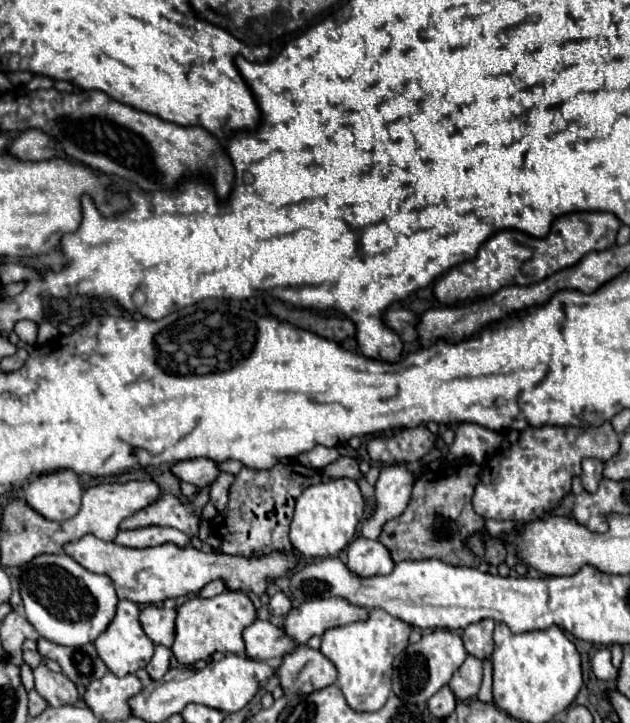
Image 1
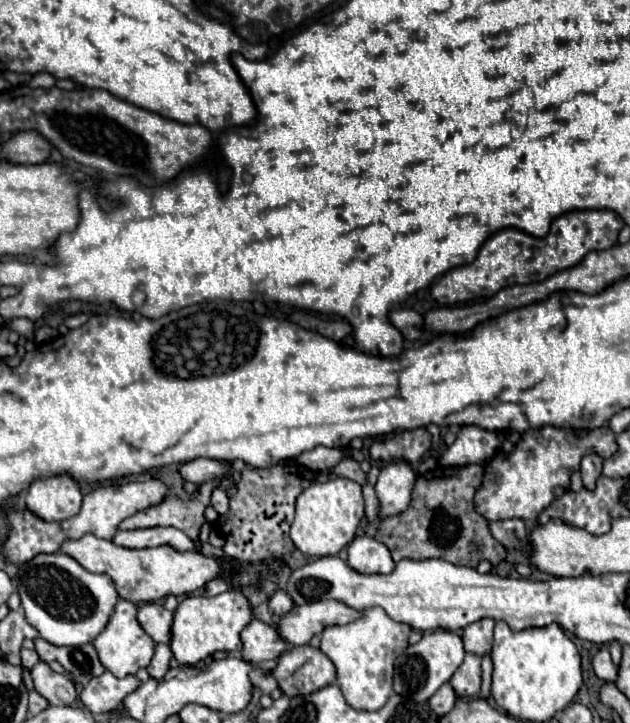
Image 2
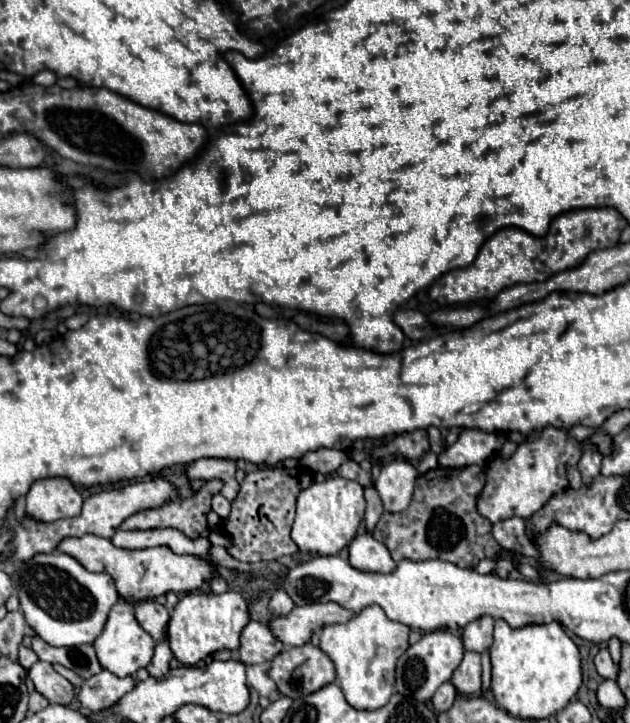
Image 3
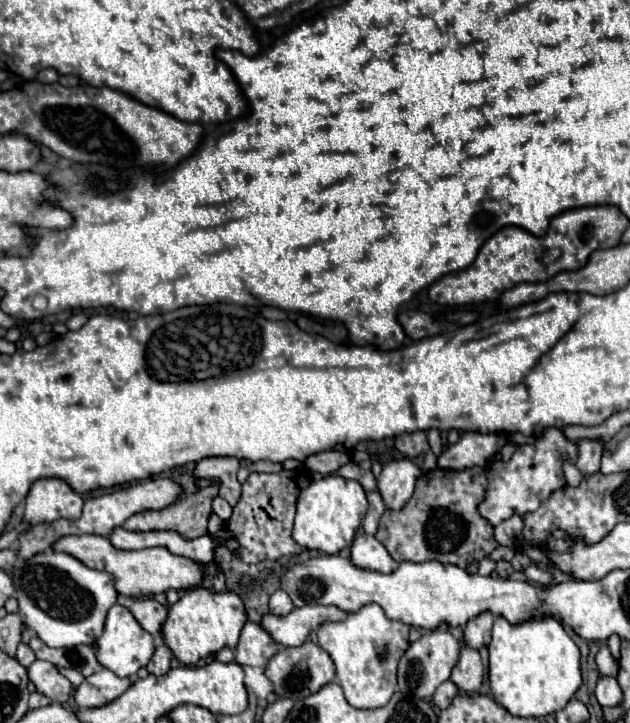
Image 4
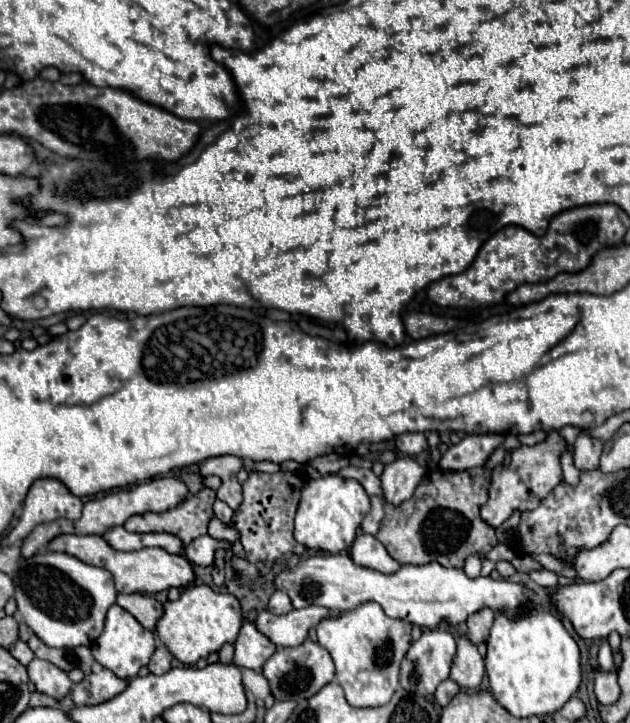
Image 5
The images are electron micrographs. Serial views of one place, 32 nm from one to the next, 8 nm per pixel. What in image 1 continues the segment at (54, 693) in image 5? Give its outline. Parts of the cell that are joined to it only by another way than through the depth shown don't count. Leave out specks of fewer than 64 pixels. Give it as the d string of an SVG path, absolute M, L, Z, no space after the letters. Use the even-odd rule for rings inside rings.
M46 664L36 666L34 670L36 692L50 704L50 706L64 706L74 704L78 700L78 690L68 676L52 672Z

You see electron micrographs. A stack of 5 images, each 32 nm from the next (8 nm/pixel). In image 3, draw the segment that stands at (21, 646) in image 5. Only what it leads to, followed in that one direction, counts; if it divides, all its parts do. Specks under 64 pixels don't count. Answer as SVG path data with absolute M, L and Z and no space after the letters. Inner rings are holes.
M20 646L20 650L18 650L18 662L20 662L26 670L28 670L36 660L38 660L38 656L32 652L32 648Z

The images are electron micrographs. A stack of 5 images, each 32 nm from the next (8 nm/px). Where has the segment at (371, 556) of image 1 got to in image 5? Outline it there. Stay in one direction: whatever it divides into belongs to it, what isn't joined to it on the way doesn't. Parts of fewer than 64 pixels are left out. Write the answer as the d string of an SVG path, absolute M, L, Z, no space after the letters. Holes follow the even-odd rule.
M370 534L356 536L350 556L356 564L384 572L384 574L394 574L396 570L400 570L400 562L392 560L392 556L388 556L386 548Z

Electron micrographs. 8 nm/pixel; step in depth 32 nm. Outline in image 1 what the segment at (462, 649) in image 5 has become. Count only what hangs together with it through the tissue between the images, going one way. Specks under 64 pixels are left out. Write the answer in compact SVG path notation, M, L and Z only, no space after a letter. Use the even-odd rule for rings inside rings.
M466 656L464 664L456 670L450 680L450 688L458 700L470 700L478 694L482 682L482 660L476 656Z

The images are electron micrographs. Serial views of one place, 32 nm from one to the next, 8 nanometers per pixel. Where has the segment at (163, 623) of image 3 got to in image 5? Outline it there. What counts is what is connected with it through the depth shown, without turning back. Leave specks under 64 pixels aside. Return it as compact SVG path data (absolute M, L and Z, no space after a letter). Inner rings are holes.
M118 594L116 602L122 608L126 608L144 628L148 628L148 630L156 628L156 620L160 618L162 604L156 602L152 596L146 596L146 594Z

